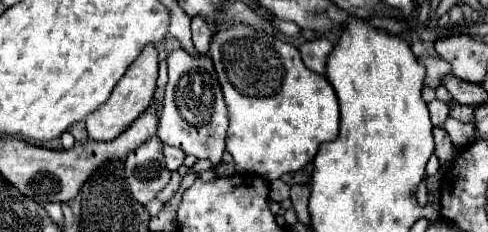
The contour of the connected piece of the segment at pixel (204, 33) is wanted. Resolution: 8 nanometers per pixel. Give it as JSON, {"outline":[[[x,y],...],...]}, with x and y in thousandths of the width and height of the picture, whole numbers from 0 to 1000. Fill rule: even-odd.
{"outline":[[[410,73],[393,82],[393,177],[406,228],[426,228],[430,220],[430,177],[434,177],[434,134],[426,99]]]}

